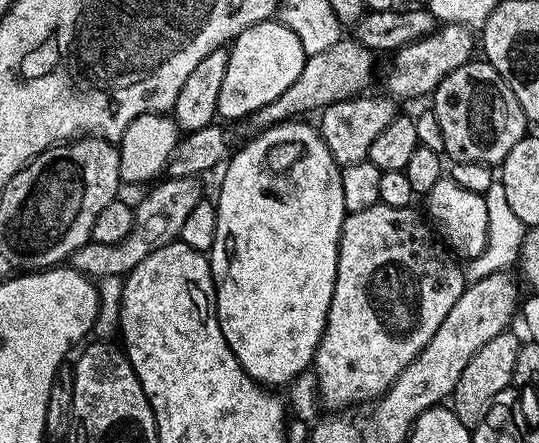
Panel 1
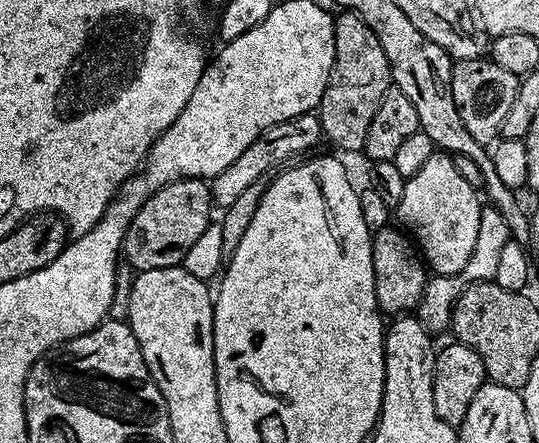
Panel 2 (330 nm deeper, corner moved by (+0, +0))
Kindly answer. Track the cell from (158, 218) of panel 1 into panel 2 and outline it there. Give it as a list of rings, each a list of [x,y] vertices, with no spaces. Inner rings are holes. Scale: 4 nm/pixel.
[[[315,111],[303,112],[286,122],[270,126],[258,139],[250,142],[250,146],[246,146],[246,150],[242,150],[242,154],[238,154],[238,158],[234,158],[234,162],[230,162],[222,174],[211,177],[210,187],[215,207],[220,210],[228,208],[254,181],[262,178],[262,174],[287,165],[293,158],[301,157],[298,155],[308,151],[314,144],[321,143],[321,140],[320,118]]]

